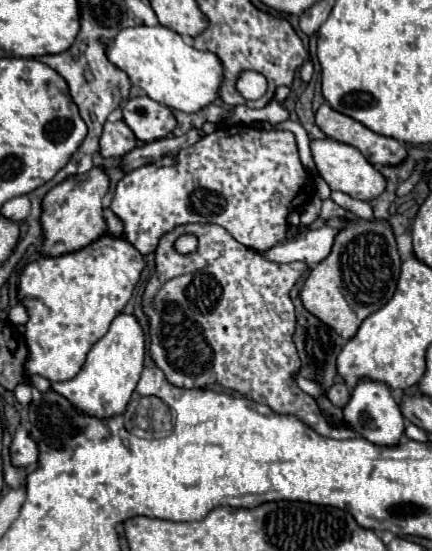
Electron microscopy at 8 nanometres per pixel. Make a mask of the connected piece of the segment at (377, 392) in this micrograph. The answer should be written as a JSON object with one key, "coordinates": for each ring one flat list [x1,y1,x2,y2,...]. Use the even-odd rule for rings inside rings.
{"coordinates":[[361,379,359,385,351,393,351,401,343,409,345,423,363,439,375,445,399,445,405,435,405,423,399,405,395,403,389,387,385,383]]}

